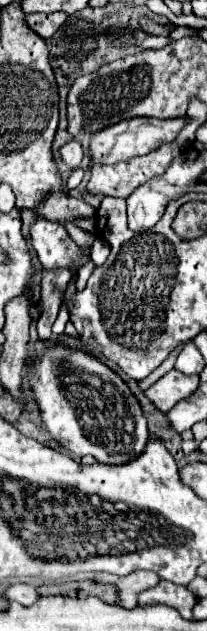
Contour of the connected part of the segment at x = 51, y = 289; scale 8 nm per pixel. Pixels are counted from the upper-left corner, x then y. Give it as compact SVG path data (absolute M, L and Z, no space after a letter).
M58 269L42 275L42 299L40 299L40 319L38 319L38 337L48 339L52 335L52 323L56 321L62 295L66 293L72 273L68 269Z

